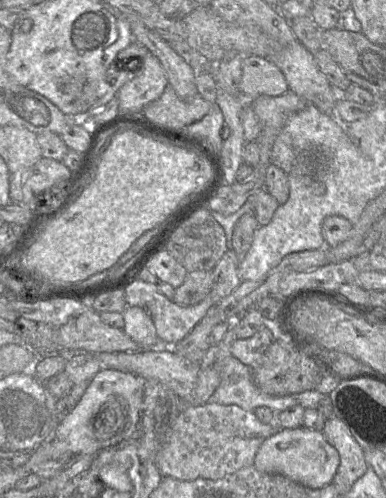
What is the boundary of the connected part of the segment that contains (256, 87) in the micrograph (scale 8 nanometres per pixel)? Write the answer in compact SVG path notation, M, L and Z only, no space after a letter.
M248 55L242 61L239 91L244 101L252 101L259 96L281 96L289 87L282 71L268 58Z

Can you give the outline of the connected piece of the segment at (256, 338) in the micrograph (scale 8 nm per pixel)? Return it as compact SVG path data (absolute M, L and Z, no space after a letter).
M263 325L252 337L236 339L231 346L231 354L249 367L257 367L264 362L264 354L273 343L271 330Z

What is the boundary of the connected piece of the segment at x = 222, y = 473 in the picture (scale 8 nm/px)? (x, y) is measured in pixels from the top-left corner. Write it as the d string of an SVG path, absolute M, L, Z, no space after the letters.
M208 402L200 406L184 406L168 442L157 453L156 466L163 477L182 481L199 478L218 480L242 468L254 466L262 443L279 429L279 423L264 424L253 412L237 405Z

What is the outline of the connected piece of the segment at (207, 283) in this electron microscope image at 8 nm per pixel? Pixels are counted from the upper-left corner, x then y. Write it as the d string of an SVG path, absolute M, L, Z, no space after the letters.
M212 270L188 272L184 282L175 289L172 301L180 306L192 306L202 301L213 287Z

